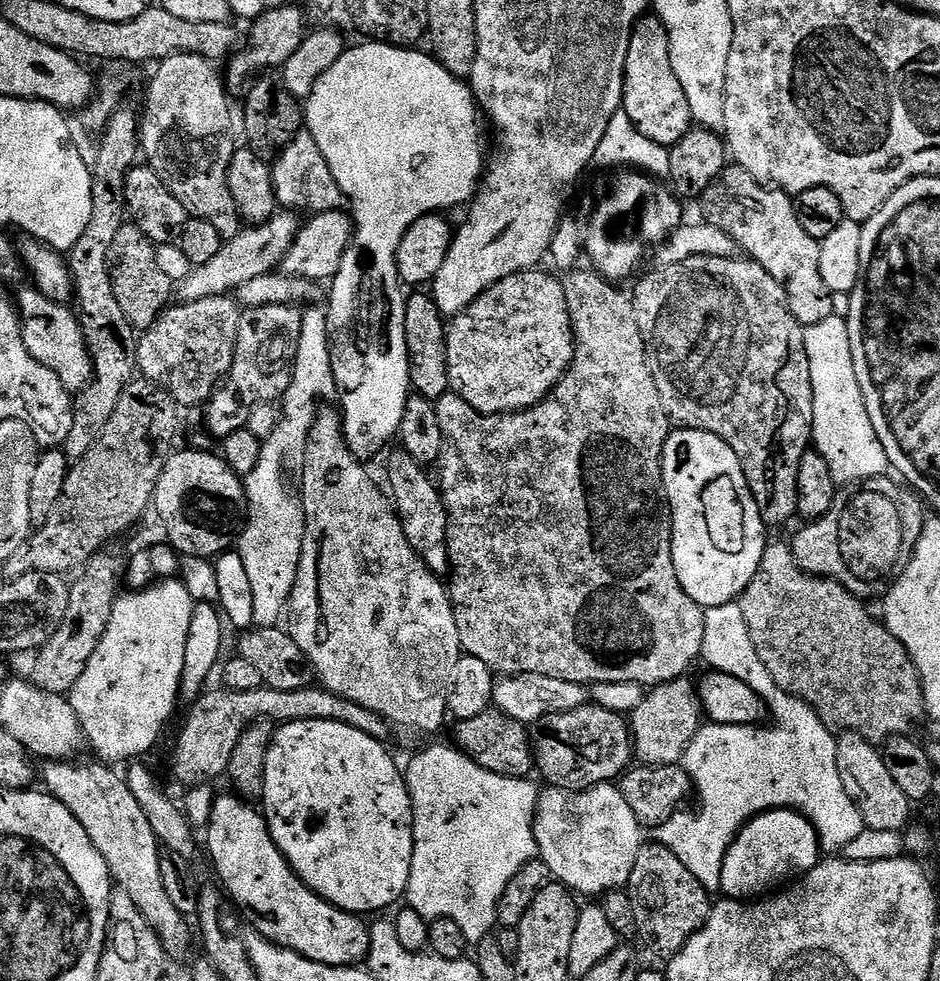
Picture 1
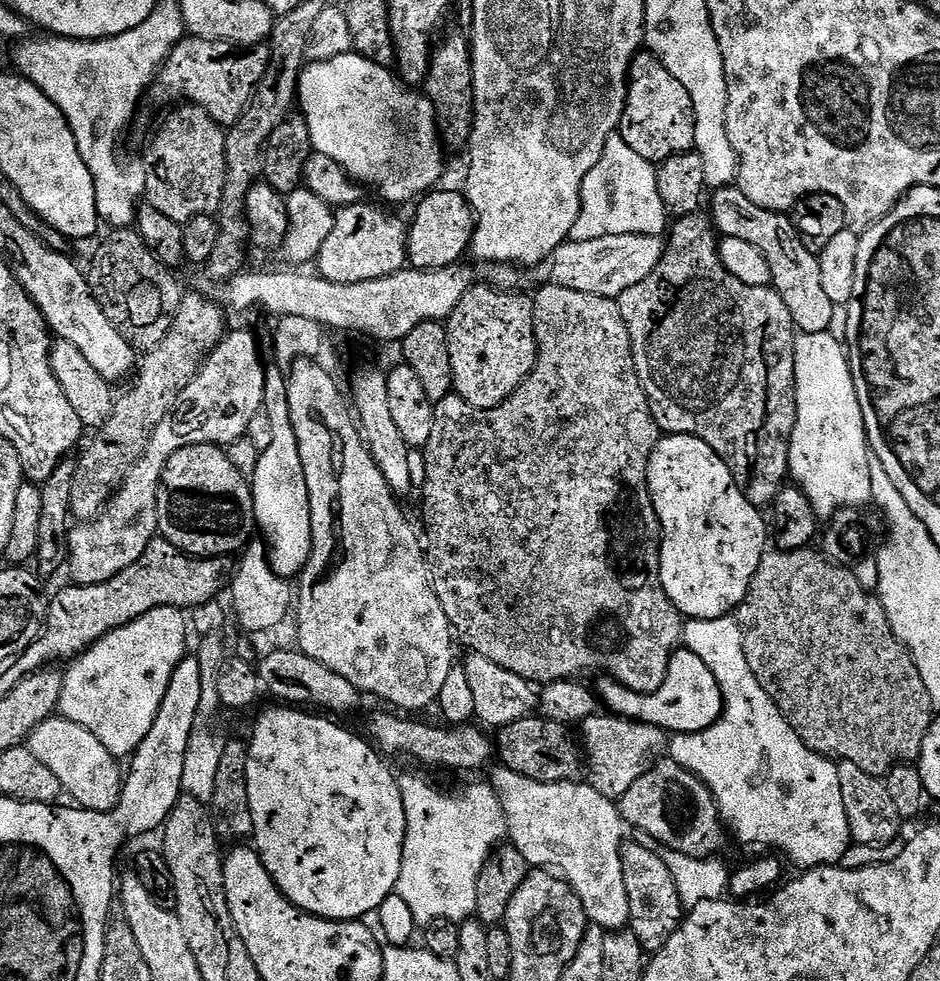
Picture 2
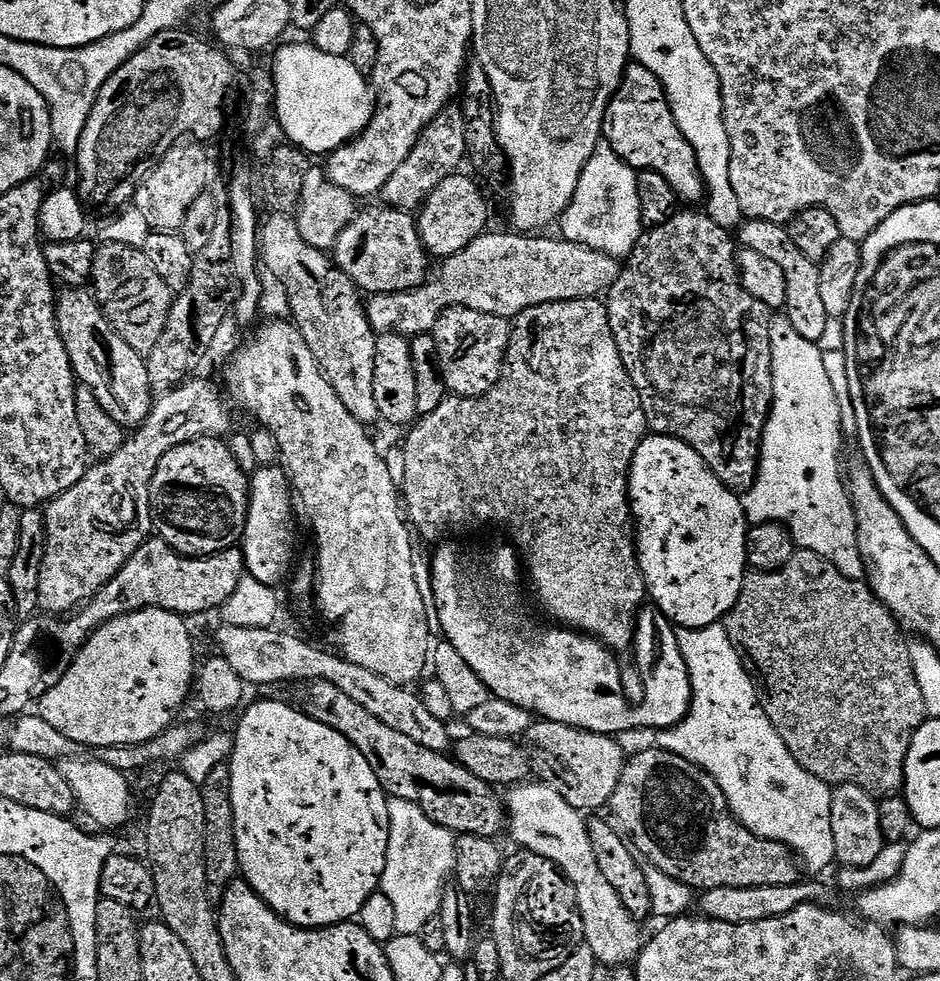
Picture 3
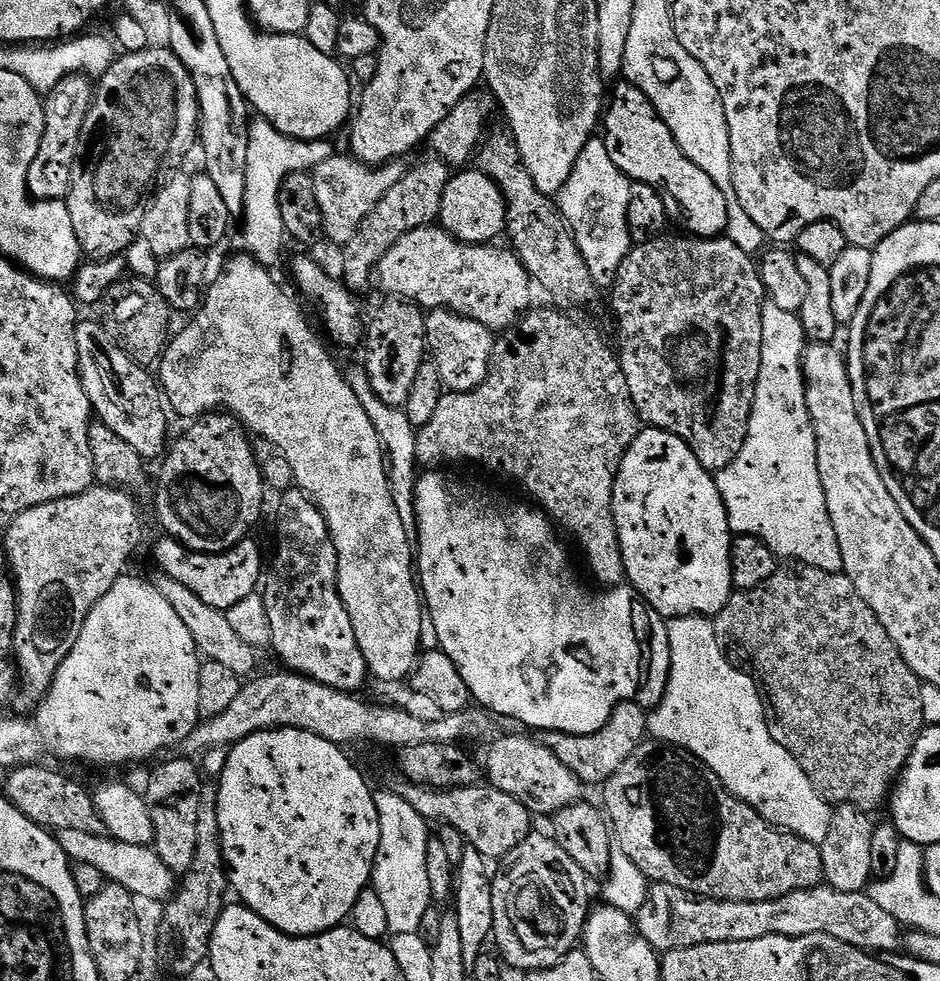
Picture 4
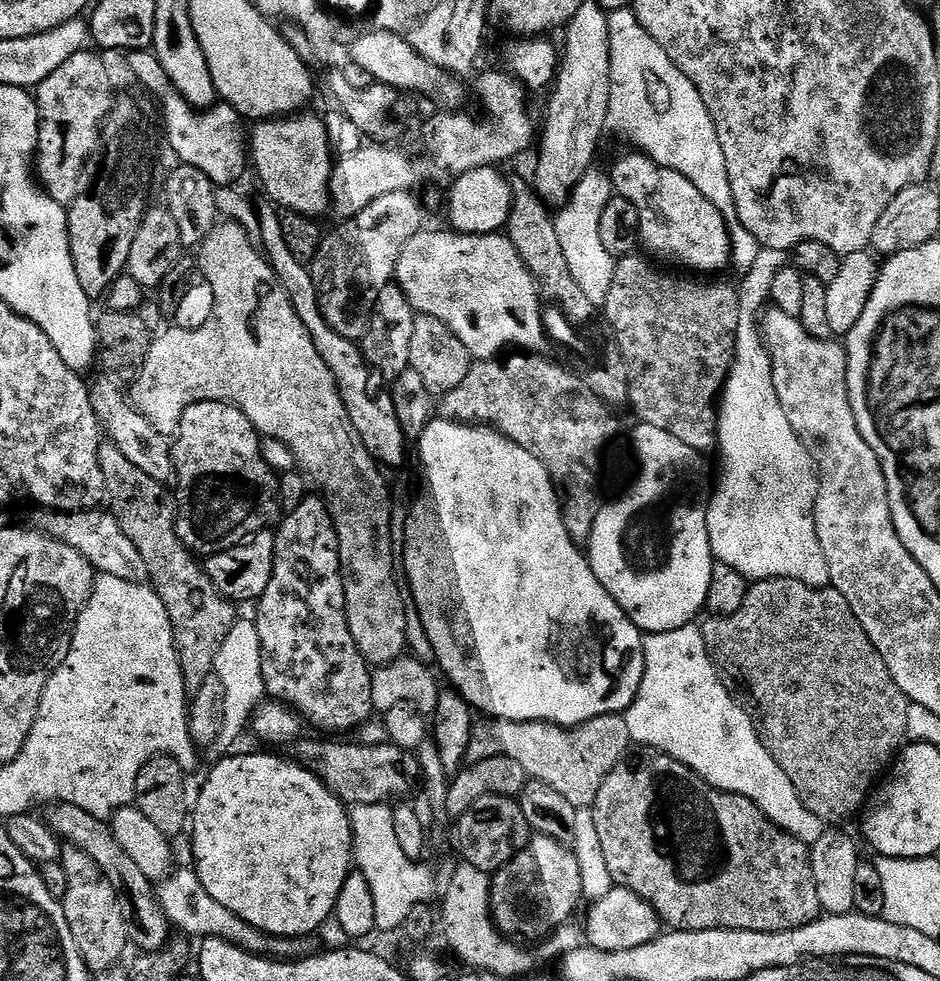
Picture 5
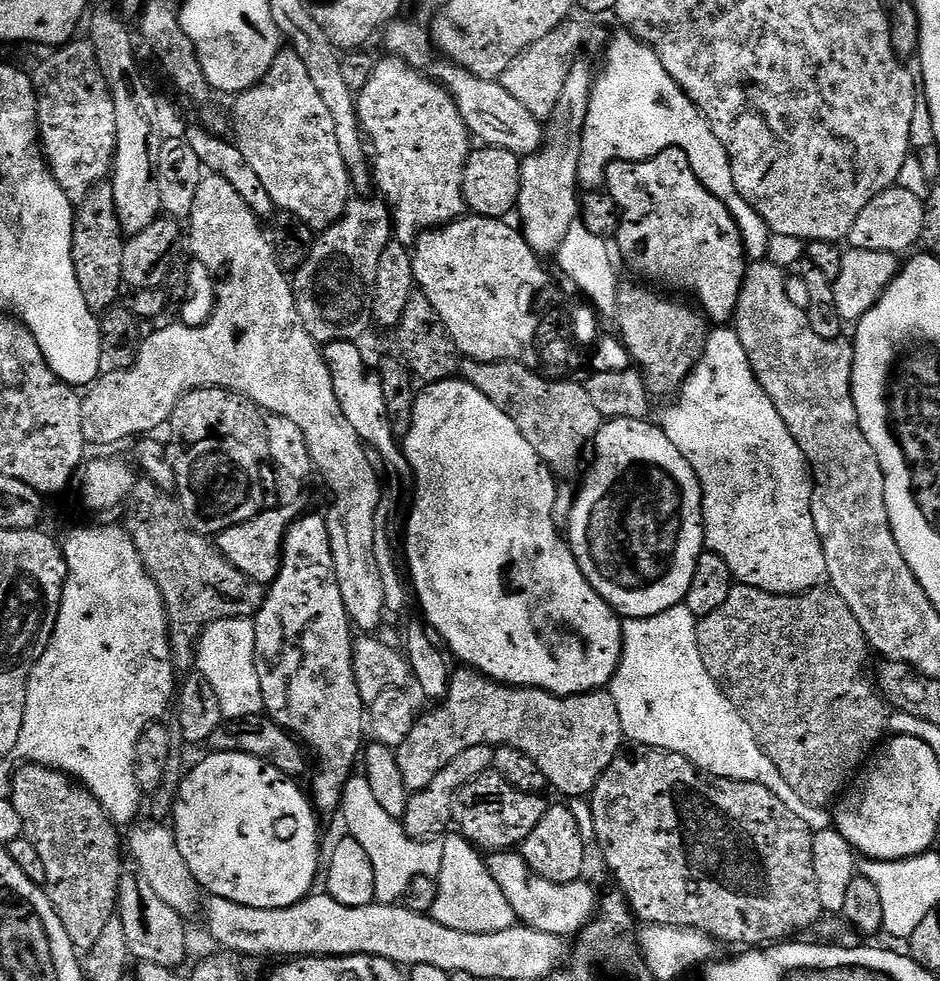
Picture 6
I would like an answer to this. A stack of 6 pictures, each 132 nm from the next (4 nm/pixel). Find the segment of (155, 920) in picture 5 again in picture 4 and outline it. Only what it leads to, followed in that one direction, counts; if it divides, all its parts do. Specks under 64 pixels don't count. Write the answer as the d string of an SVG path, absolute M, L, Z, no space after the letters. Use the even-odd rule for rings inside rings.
M39 763L22 764L7 773L8 781L2 788L3 795L8 797L17 810L30 822L45 830L80 830L86 835L101 835L104 823L96 812L96 801L80 784L75 784L68 776L55 772L52 768L40 768Z

